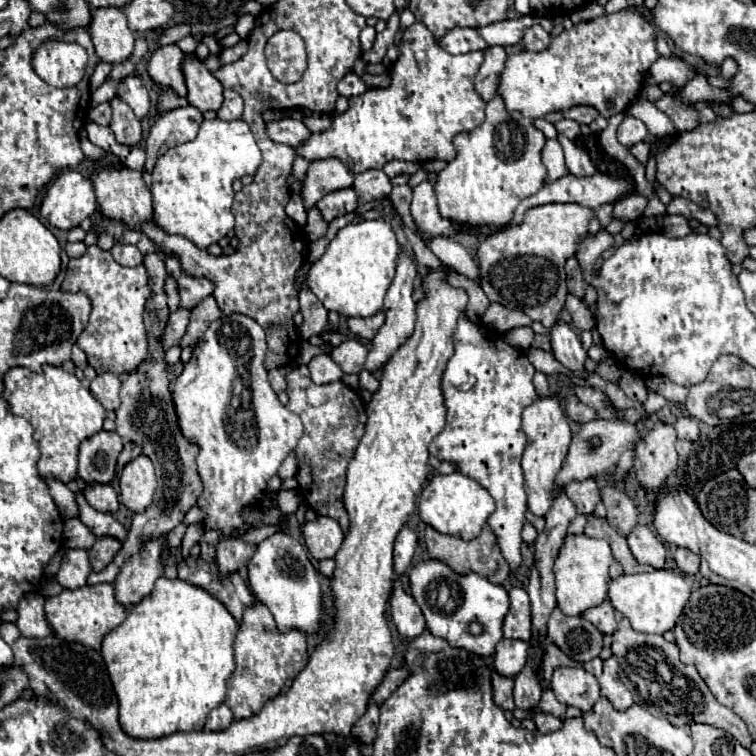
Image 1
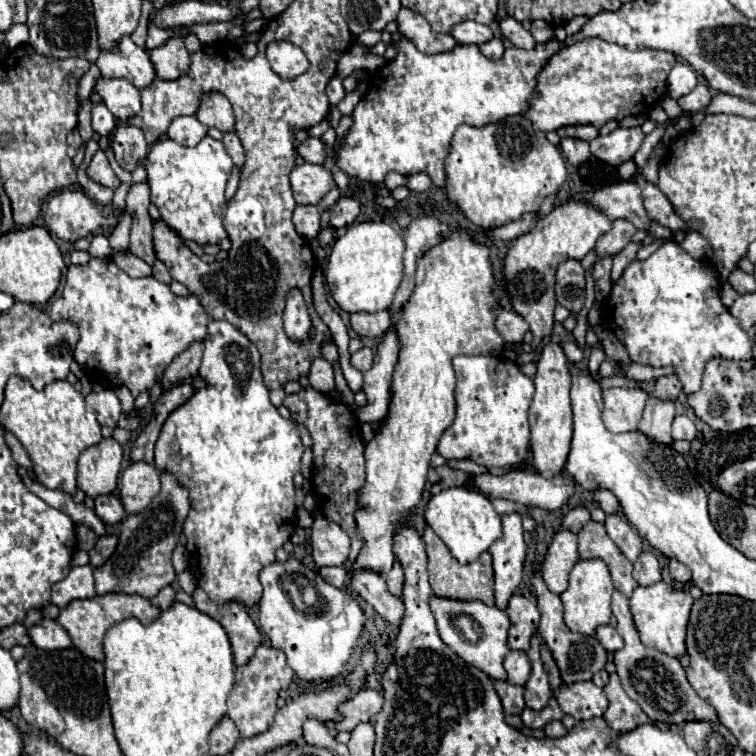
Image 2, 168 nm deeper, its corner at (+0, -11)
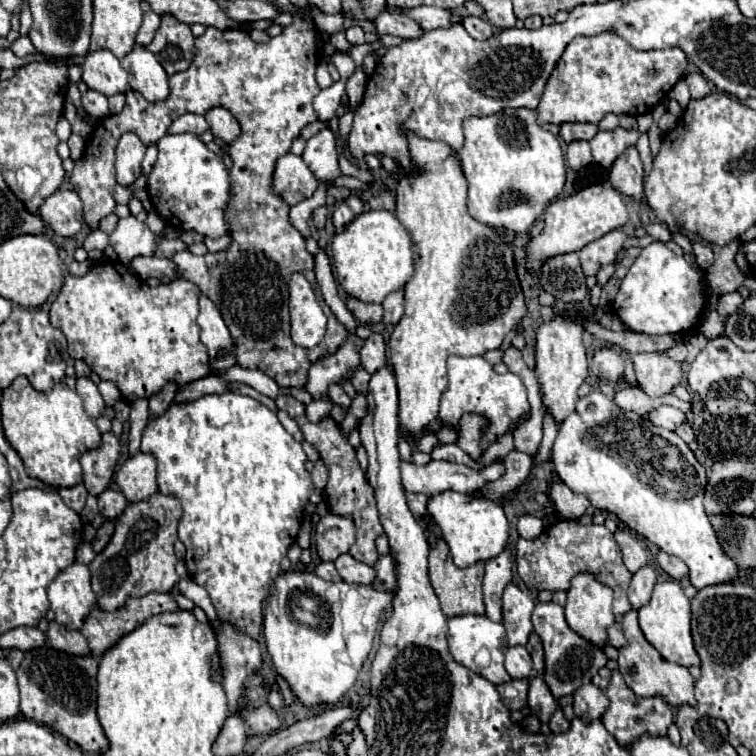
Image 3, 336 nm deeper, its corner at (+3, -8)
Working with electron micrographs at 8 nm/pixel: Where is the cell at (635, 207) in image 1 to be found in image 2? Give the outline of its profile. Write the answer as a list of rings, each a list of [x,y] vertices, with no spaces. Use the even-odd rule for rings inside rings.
[[[613,220],[613,228],[603,234],[599,240],[597,240],[597,252],[599,252],[599,258],[603,256],[615,256],[619,254],[629,242],[631,242],[631,236],[637,232],[637,228],[629,222],[629,220]]]

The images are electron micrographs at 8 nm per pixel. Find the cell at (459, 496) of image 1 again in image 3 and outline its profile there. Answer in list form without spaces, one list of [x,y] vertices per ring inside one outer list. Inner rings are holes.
[[[446,491],[428,501],[428,513],[442,531],[442,539],[448,543],[454,563],[460,569],[474,565],[476,561],[488,561],[504,551],[510,537],[510,525],[504,509],[492,499],[470,499],[468,495]]]

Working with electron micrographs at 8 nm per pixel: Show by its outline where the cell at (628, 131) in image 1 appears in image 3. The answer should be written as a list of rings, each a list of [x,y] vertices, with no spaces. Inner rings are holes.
[[[622,127],[614,129],[614,131],[598,131],[590,139],[594,161],[600,163],[602,167],[610,169],[610,165],[614,163],[614,159],[620,153],[624,153],[626,147],[634,145],[638,137],[640,137],[638,131],[628,131],[628,129],[622,129]]]

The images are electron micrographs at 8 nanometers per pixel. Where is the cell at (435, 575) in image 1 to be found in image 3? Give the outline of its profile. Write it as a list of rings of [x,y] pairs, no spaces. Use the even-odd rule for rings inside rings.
[[[462,615],[462,617],[452,617],[452,619],[448,619],[448,645],[450,645],[452,657],[454,657],[460,665],[468,667],[470,671],[474,671],[476,675],[488,679],[490,683],[500,685],[500,683],[512,679],[512,677],[508,675],[508,671],[504,669],[504,653],[506,653],[506,649],[508,649],[508,637],[506,637],[506,629],[504,629],[502,623],[490,621],[486,615]],[[482,647],[488,649],[488,651],[490,651],[490,657],[492,657],[490,665],[484,667],[484,669],[480,669],[480,667],[474,663],[474,657],[476,657],[476,653],[478,653]]]

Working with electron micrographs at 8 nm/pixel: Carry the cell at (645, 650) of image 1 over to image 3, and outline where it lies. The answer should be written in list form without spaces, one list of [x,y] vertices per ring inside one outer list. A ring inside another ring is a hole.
[[[628,611],[624,615],[624,633],[628,635],[628,643],[630,647],[628,649],[620,649],[620,673],[626,681],[626,685],[640,697],[654,697],[654,695],[660,695],[664,697],[666,703],[678,707],[678,705],[696,705],[696,699],[694,699],[694,679],[690,675],[690,671],[686,667],[680,667],[676,663],[668,663],[666,659],[658,661],[656,663],[656,669],[654,669],[654,663],[640,663],[636,655],[652,655],[652,645],[644,639],[644,637],[636,637],[636,635],[642,635],[642,629],[638,625],[638,611]]]

